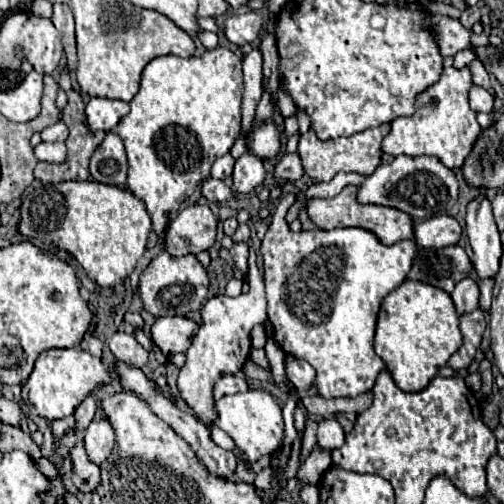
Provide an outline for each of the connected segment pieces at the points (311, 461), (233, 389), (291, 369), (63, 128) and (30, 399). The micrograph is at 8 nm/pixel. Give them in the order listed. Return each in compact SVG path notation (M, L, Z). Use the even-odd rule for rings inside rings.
M315 449L315 451L311 451L311 455L301 463L297 475L288 480L286 490L293 491L298 481L317 485L321 475L323 475L323 471L329 469L329 467L331 467L331 453L327 449Z
M223 375L217 383L215 383L215 397L223 397L229 393L239 393L239 391L247 391L247 379L239 377L239 375Z
M287 355L285 359L285 373L289 381L301 391L309 391L315 383L315 369L307 361L301 361L293 355Z
M61 118L56 124L53 124L45 128L40 136L43 141L50 142L65 142L69 136L68 127L65 125L63 119Z
M75 347L73 349L47 349L37 357L35 369L31 371L29 379L23 383L21 399L29 407L31 413L43 419L49 419L49 421L65 419L75 413L77 405L87 397L87 393L93 393L99 385L107 383L109 379L111 377L103 361L83 349L75 349Z

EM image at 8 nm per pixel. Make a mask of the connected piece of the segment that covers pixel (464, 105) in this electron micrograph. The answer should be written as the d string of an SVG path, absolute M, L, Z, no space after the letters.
M445 67L439 81L419 93L415 99L415 113L411 117L399 117L391 123L389 135L383 139L381 149L393 157L397 155L431 155L439 157L449 169L459 169L465 157L471 153L475 139L481 135L477 113L469 107L469 89L473 85L469 67L455 69Z

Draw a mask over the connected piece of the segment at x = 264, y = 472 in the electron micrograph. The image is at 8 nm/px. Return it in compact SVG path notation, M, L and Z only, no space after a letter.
M271 465L269 467L265 467L265 469L261 469L257 475L255 475L255 481L253 481L253 485L257 487L257 489L271 489L271 479L273 479L273 469L271 469Z

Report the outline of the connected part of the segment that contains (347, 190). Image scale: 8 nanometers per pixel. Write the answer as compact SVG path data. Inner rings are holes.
M347 185L343 187L343 191L333 197L333 199L309 199L307 201L307 215L309 219L319 227L319 229L335 229L335 227L363 227L373 231L385 245L393 245L397 241L403 239L411 239L413 237L413 221L411 215L407 215L405 211L399 211L395 207L383 207L383 205L361 205L357 201L357 187L355 185Z

